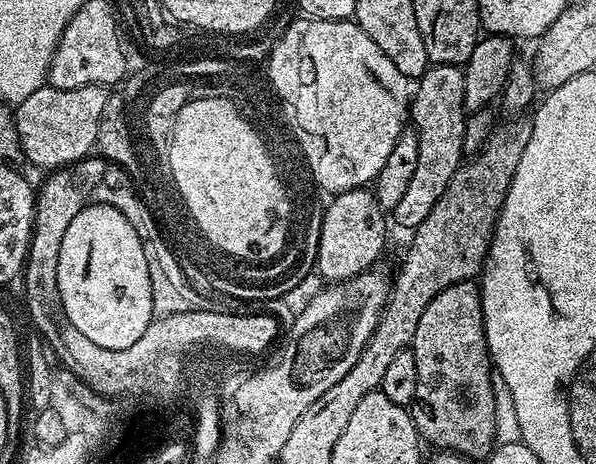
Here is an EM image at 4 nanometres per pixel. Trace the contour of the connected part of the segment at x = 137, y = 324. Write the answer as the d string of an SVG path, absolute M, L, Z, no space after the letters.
M84 203L69 223L58 255L57 286L62 315L105 350L133 346L156 315L141 238L125 214L108 204Z

